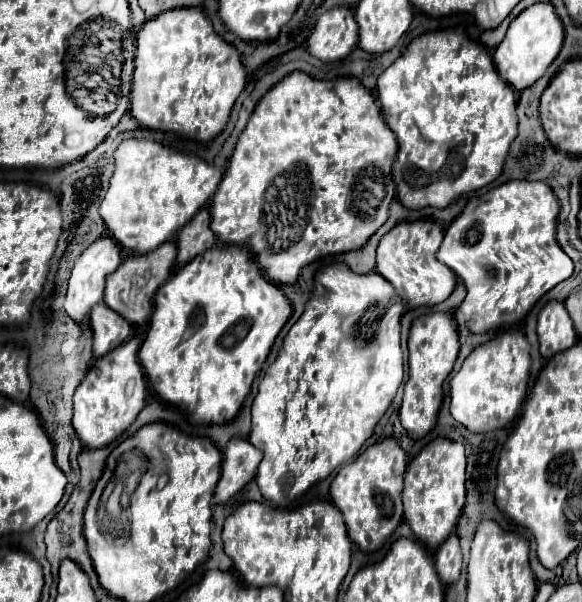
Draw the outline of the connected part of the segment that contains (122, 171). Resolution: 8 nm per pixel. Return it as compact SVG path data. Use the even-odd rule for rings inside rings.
M129 138L123 140L115 152L115 172L99 214L109 234L123 248L145 254L175 238L175 232L215 194L221 176L221 170L197 156L179 154L153 140Z

